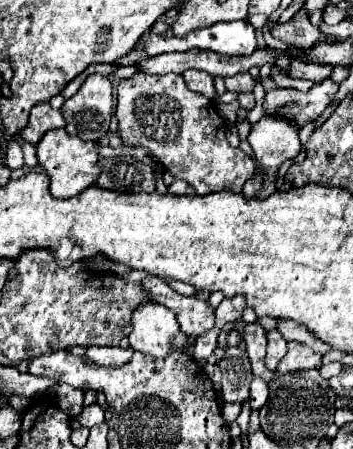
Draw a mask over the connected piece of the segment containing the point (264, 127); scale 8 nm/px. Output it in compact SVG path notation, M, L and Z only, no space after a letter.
M266 114L258 124L252 126L248 142L264 170L264 186L258 194L264 198L264 194L276 192L274 178L278 166L288 158L296 158L296 154L302 150L298 126L288 118L280 118L280 114Z

